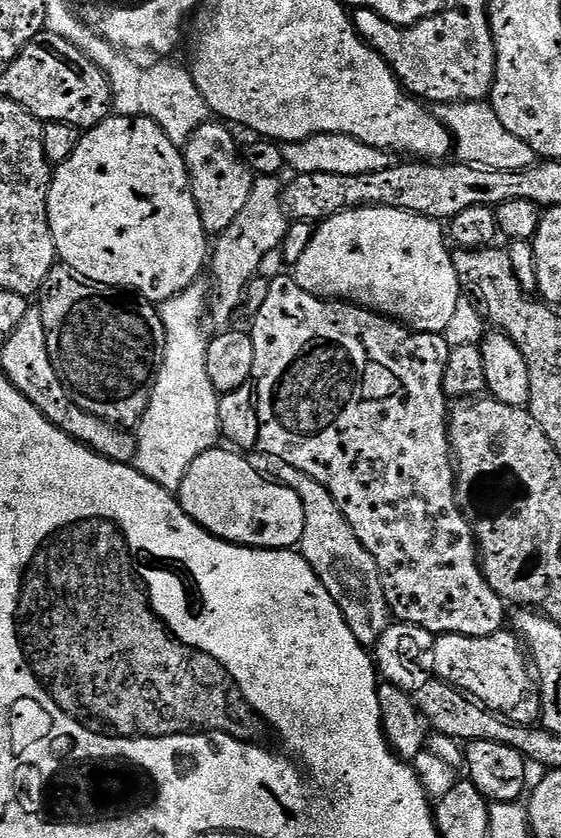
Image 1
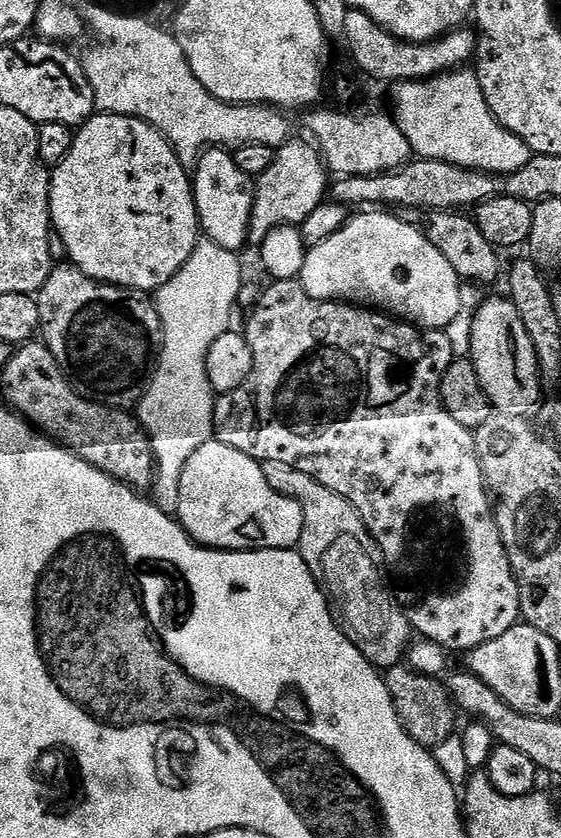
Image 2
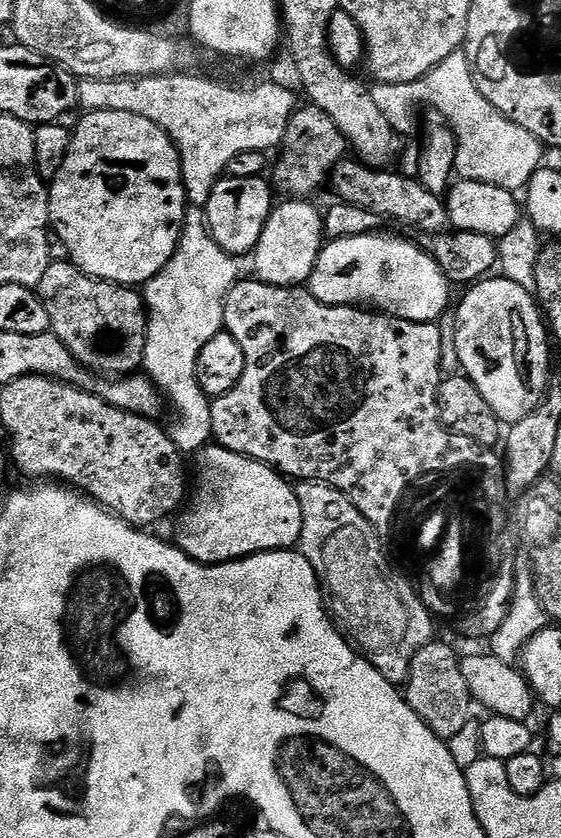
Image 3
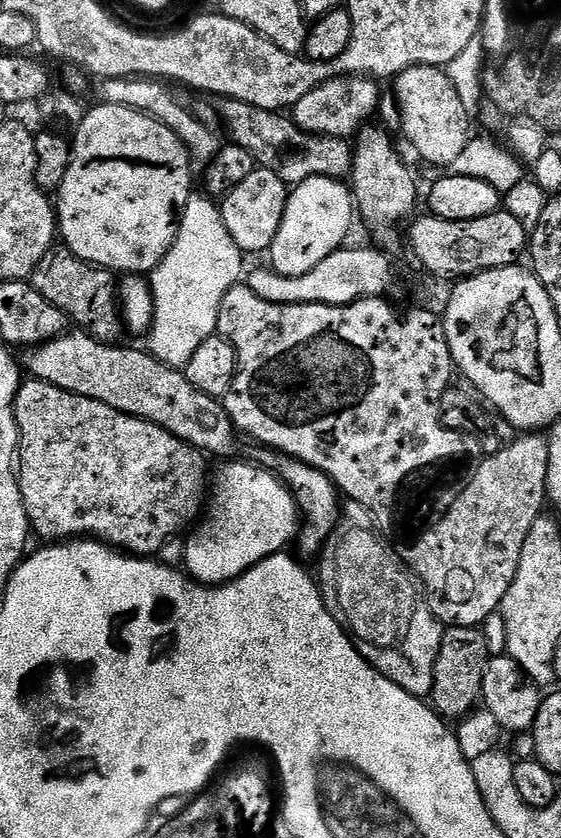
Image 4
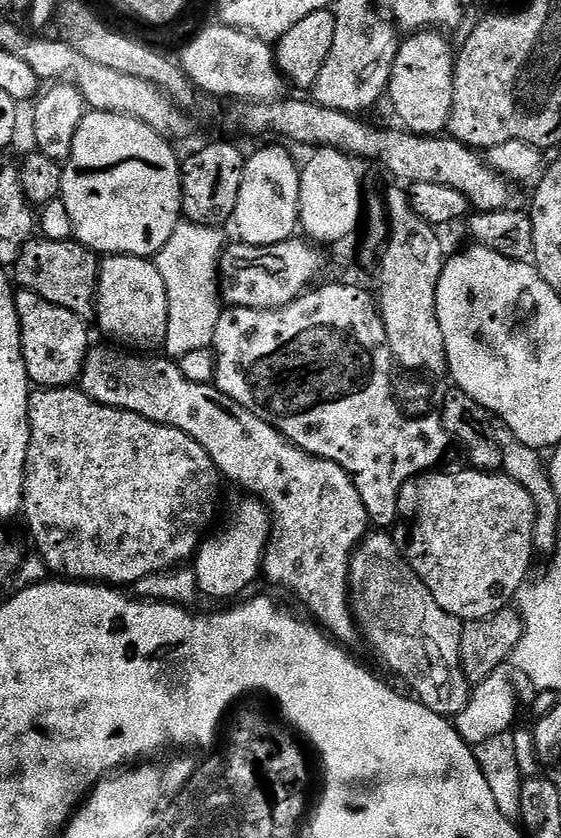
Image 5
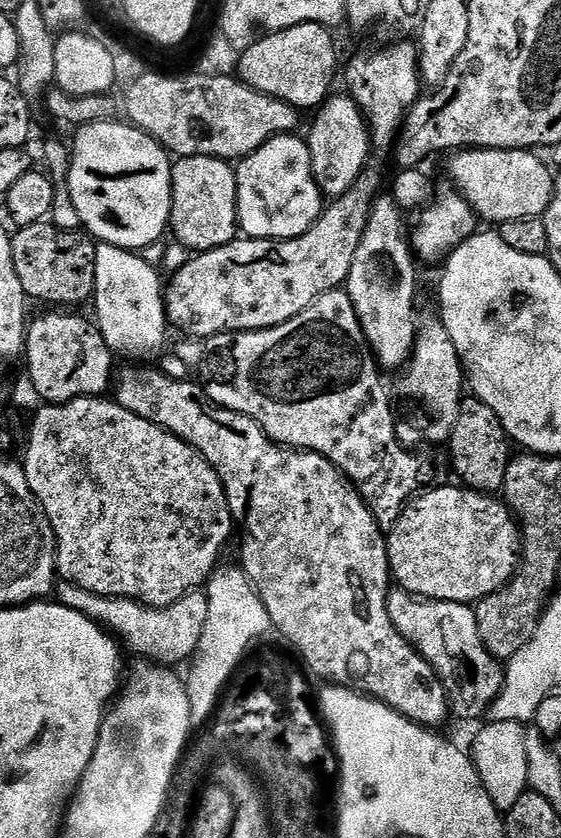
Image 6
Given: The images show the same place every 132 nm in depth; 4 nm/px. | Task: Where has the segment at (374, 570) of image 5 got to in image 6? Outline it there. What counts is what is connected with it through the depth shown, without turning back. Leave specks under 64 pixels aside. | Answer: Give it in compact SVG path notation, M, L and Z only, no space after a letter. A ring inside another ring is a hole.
M403 590L388 594L388 613L394 626L438 674L448 691L453 717L476 720L487 713L504 685L505 665L491 656L478 634L475 607L445 600L413 598Z

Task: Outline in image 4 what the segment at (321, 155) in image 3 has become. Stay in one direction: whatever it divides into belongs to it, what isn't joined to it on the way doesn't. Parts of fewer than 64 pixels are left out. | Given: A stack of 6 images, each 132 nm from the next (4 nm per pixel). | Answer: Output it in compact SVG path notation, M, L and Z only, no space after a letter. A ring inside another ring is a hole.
M335 76L330 82L322 82L302 102L298 102L290 110L290 119L303 132L312 135L342 137L349 139L355 137L368 120L377 115L382 99L381 85L371 78L363 76Z

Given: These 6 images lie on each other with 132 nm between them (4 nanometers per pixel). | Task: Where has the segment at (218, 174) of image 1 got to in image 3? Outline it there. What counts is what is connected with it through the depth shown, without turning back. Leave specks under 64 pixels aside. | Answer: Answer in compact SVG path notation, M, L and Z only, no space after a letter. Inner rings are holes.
M225 175L214 186L208 199L206 215L208 228L212 231L214 242L222 246L224 252L229 252L234 258L241 258L255 253L258 238L262 238L262 230L266 230L266 222L274 207L274 188L264 176L254 178L234 178Z

